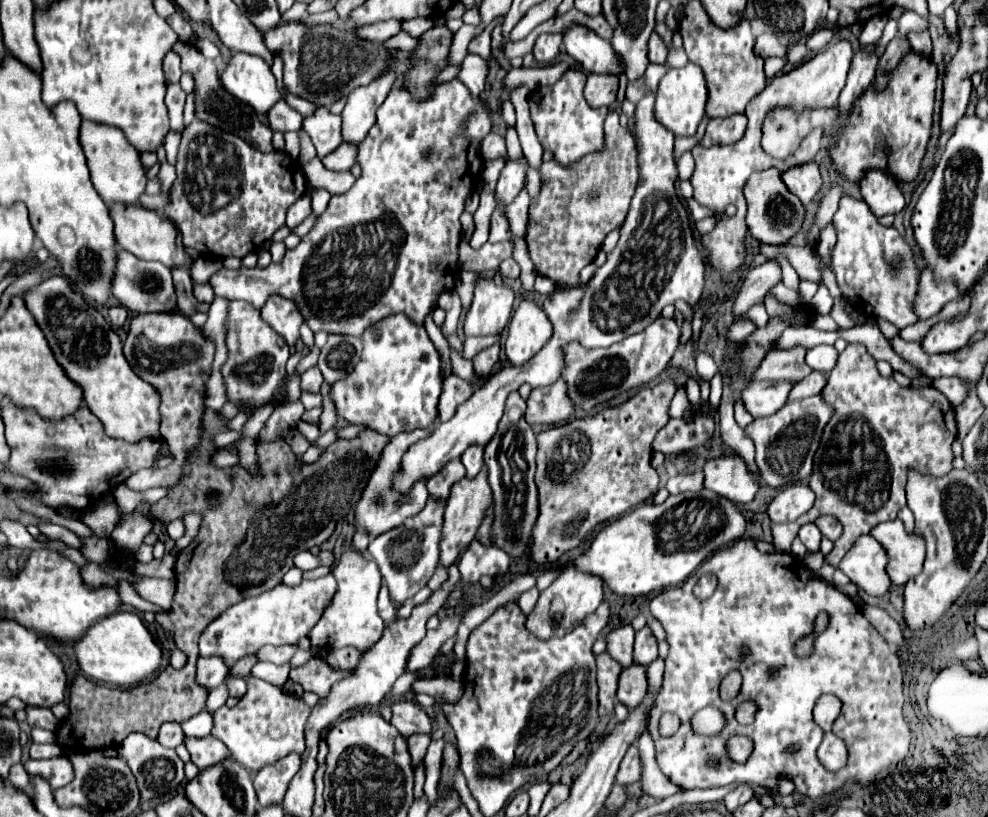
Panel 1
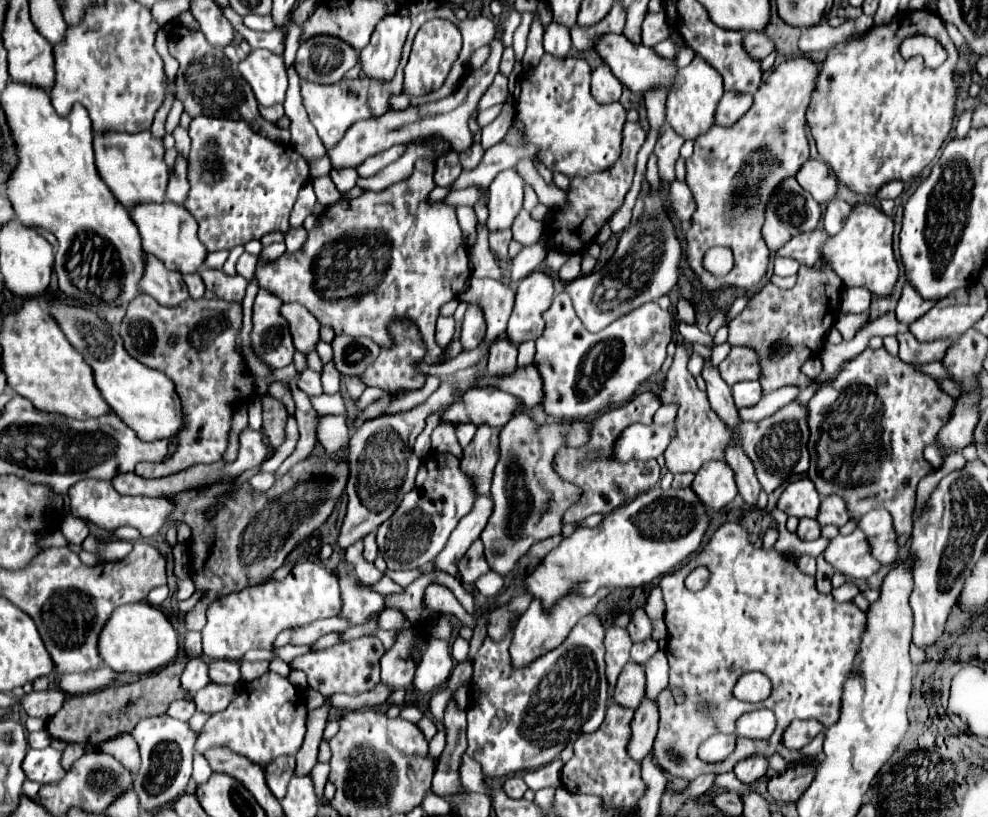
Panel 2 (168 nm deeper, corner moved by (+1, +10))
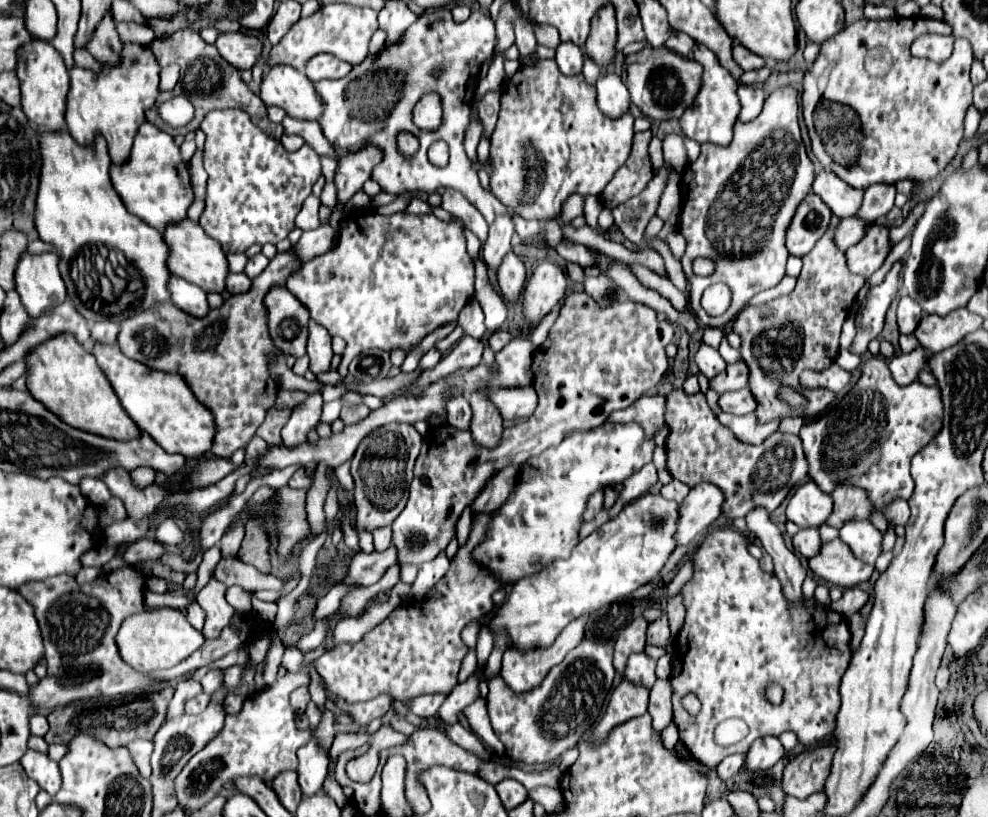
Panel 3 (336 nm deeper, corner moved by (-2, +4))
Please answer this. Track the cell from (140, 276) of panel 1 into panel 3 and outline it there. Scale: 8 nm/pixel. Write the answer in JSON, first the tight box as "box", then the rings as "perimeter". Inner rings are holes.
{"box":[170,276,210,316],"perimeter":[[[170,276],[170,298],[172,302],[192,314],[192,316],[206,316],[210,306],[208,306],[208,300],[206,300],[206,292],[202,292],[202,288],[178,278],[178,276]]]}

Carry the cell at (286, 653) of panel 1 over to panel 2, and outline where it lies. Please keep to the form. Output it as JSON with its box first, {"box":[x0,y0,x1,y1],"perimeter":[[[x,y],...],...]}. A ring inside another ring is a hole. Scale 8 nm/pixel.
{"box":[291,616,351,644],"perimeter":[[[343,616],[325,618],[319,622],[295,628],[295,632],[291,636],[291,644],[313,644],[317,638],[321,638],[323,634],[329,634],[331,630],[347,630],[347,628],[351,628],[351,622]]]}

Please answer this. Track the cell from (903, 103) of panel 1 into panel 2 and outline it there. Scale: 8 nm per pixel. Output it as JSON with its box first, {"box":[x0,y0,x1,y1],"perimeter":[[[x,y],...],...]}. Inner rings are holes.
{"box":[807,10,959,194],"perimeter":[[[931,10],[901,12],[889,24],[873,26],[829,48],[820,63],[816,88],[807,106],[807,124],[819,156],[833,168],[843,184],[859,194],[875,194],[891,180],[907,182],[917,178],[937,156],[953,128],[959,76],[957,62],[959,54],[947,28]],[[913,34],[939,34],[939,42],[949,52],[945,64],[931,70],[923,66],[921,58],[903,60],[899,44]]]}

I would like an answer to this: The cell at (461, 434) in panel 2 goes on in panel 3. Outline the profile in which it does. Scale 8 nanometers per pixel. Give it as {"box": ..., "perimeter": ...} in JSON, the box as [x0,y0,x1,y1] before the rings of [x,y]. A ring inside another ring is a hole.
{"box":[446,396,472,432],"perimeter":[[[464,396],[450,398],[446,404],[446,410],[448,410],[448,424],[452,428],[458,428],[460,432],[470,432],[472,408]]]}

